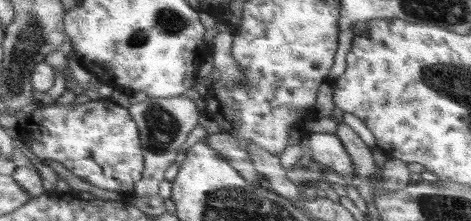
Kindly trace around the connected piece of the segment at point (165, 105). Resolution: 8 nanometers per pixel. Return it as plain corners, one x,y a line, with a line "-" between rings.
138,97
128,109
135,120
143,149
143,179
135,182
132,195
153,195
158,193
159,185
164,180
167,168
176,161
181,145
185,143
189,132
195,128
199,117
196,103
189,97

